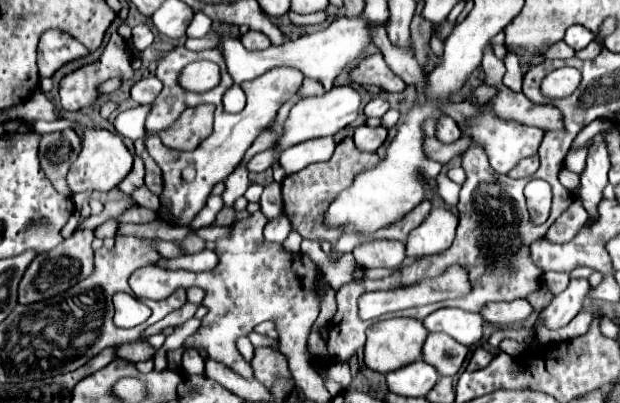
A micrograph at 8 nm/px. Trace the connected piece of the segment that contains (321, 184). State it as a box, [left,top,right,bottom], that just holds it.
[281,137,379,243]

